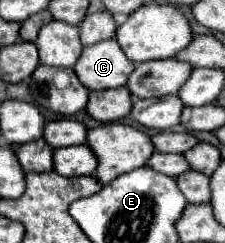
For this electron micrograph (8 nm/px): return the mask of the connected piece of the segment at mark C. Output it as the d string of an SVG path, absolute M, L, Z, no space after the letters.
M114 39L84 47L78 63L74 65L74 73L80 83L90 91L122 87L134 63L122 53L120 45Z

